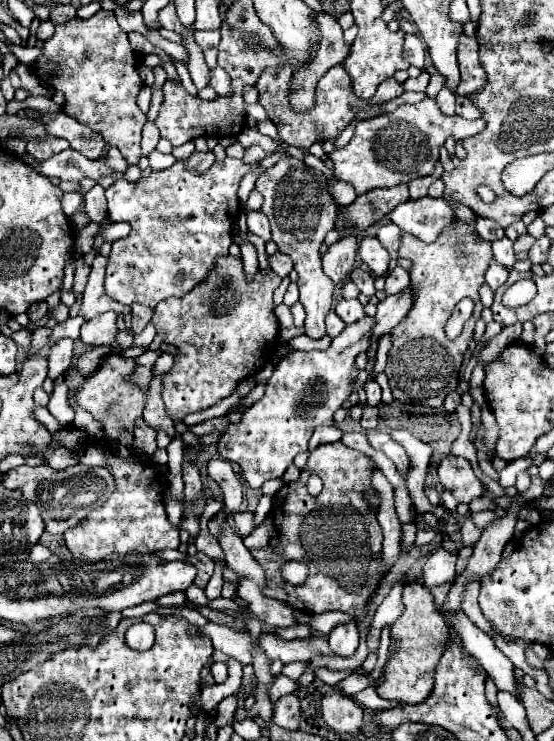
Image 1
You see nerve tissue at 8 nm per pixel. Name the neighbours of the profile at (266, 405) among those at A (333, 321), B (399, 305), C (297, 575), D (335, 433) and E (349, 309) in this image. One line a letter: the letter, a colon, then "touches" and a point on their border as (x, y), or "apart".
A: touches (339, 332)
B: touches (370, 329)
C: apart
D: touches (313, 430)
E: touches (357, 320)

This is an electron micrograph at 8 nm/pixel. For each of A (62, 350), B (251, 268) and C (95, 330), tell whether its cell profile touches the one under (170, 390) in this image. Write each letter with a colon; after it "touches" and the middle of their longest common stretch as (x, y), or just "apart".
A: apart
B: touches (244, 273)
C: apart

